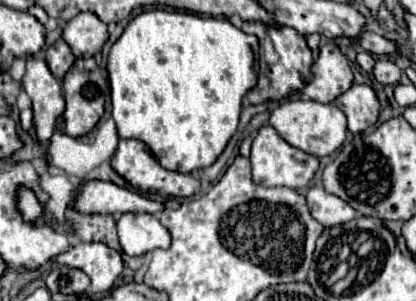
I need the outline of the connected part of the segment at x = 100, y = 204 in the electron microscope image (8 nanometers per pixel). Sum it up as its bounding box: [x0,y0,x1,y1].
[75,180,165,214]

